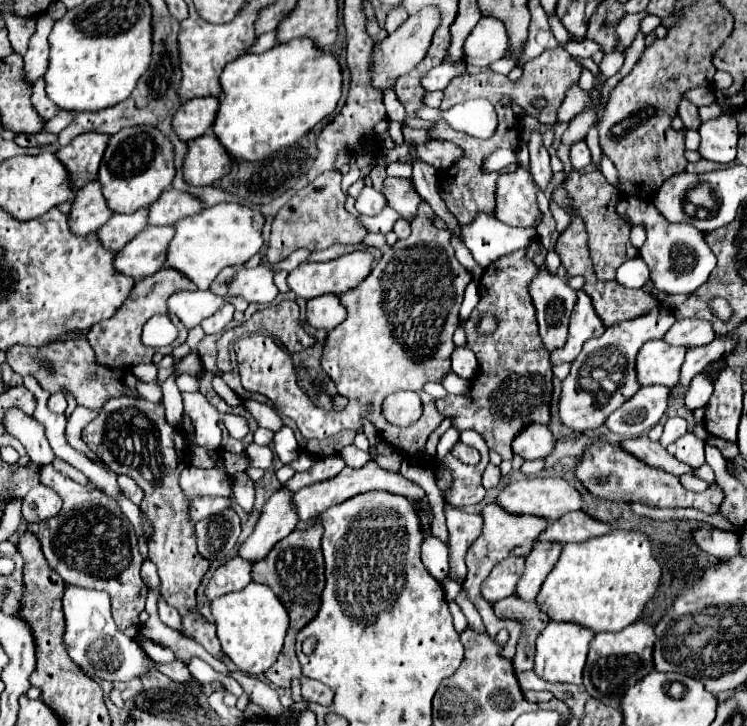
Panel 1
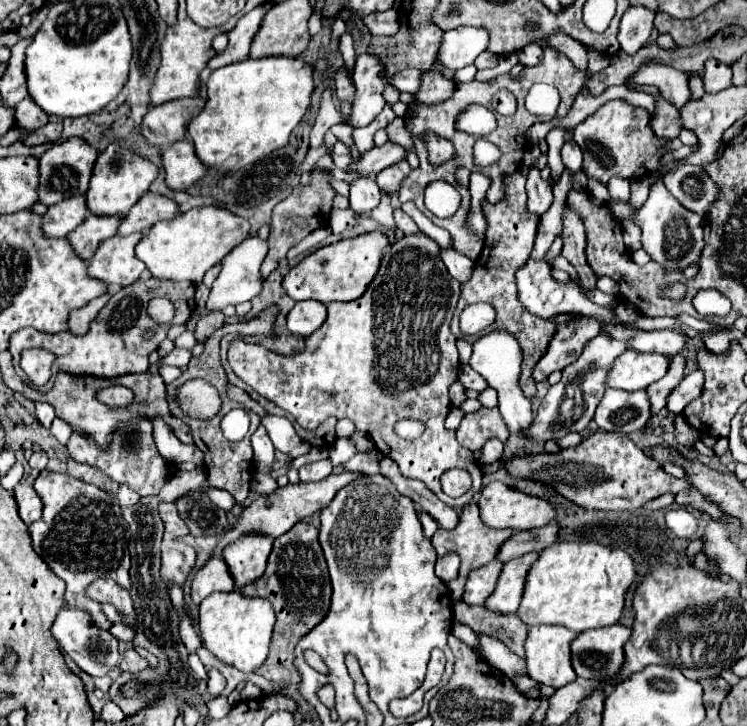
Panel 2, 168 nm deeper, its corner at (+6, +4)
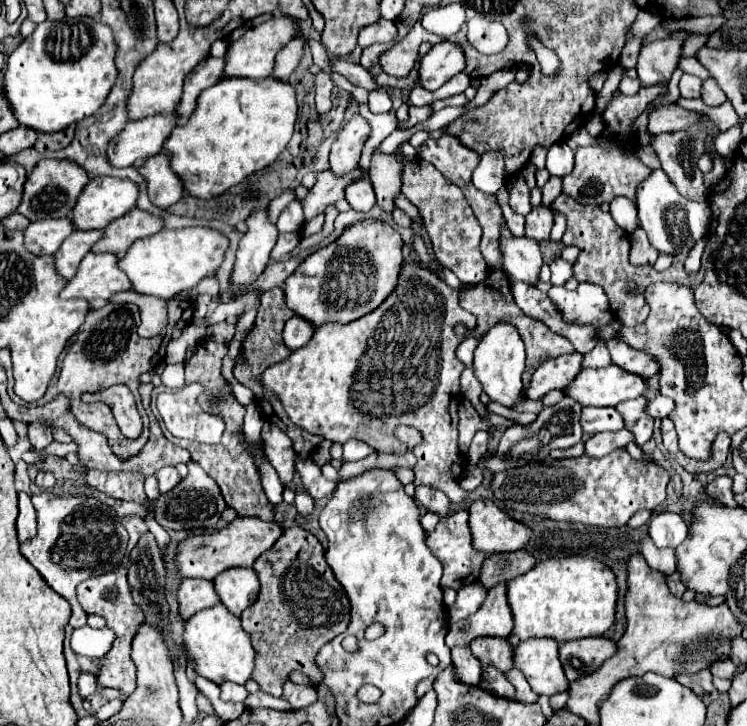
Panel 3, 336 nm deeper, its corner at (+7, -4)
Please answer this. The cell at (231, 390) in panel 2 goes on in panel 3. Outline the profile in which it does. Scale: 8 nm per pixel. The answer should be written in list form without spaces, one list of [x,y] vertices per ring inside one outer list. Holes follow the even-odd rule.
[[[264,425],[262,437],[266,439],[266,457],[276,469],[284,487],[288,487],[296,473],[296,453],[292,441],[274,425]]]

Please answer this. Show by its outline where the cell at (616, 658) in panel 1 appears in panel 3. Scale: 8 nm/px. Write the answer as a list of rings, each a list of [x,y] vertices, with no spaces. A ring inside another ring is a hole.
[[[586,637],[560,643],[560,661],[570,681],[590,675],[614,653],[616,653],[616,643],[606,637]]]

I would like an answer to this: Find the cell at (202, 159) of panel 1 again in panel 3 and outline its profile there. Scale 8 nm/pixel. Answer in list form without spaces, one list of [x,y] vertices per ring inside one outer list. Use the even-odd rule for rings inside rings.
[[[158,153],[154,157],[148,157],[142,165],[140,165],[140,175],[146,181],[146,189],[148,189],[148,199],[160,207],[166,209],[170,205],[174,205],[182,195],[182,183],[176,177],[176,173],[170,169],[170,161],[166,155]]]

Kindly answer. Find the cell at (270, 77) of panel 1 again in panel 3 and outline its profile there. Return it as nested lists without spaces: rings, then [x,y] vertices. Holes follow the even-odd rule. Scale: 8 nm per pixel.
[[[238,77],[222,79],[216,85],[208,87],[204,93],[200,93],[194,115],[168,135],[162,153],[168,155],[172,171],[176,171],[176,175],[182,181],[182,187],[188,191],[190,197],[212,199],[222,195],[232,185],[238,185],[254,171],[268,167],[280,155],[280,151],[288,145],[292,137],[296,113],[298,113],[298,105],[296,105],[294,87],[290,87],[288,83],[282,83],[274,77],[266,77],[260,81],[238,79]]]

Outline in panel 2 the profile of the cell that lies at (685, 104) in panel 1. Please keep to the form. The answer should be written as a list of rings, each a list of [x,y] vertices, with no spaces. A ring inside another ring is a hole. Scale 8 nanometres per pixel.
[[[653,63],[643,65],[627,83],[633,83],[633,85],[651,83],[651,85],[655,85],[661,91],[663,99],[667,99],[677,109],[681,109],[691,99],[687,73],[677,71],[673,67],[667,67],[667,65],[653,65]]]

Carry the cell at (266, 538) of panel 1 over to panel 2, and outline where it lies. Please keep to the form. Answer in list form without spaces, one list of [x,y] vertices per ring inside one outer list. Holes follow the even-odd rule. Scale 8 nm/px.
[[[241,535],[237,543],[231,543],[223,551],[225,563],[231,569],[237,589],[253,583],[263,575],[271,545],[273,541],[267,535]]]

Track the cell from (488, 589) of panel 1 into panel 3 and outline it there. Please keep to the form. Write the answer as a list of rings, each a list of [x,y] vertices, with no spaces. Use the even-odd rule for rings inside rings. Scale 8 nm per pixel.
[[[466,583],[456,597],[456,603],[452,607],[448,607],[448,623],[466,619],[468,615],[476,613],[482,605],[482,601],[486,599],[486,589],[480,583]]]

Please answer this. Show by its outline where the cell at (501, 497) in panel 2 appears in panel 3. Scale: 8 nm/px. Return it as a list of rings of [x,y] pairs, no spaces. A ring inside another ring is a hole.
[[[490,499],[472,501],[468,515],[472,547],[486,555],[518,551],[532,535],[524,523],[510,519],[510,515],[498,509]]]

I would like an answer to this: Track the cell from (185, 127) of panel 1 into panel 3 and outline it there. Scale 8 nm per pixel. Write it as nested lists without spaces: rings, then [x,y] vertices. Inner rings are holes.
[[[156,115],[140,121],[128,121],[126,127],[120,131],[120,135],[116,135],[116,139],[112,139],[112,143],[108,145],[108,161],[112,161],[114,167],[128,167],[128,165],[138,165],[144,159],[160,153],[164,139],[170,135],[176,123],[178,123],[176,115]]]

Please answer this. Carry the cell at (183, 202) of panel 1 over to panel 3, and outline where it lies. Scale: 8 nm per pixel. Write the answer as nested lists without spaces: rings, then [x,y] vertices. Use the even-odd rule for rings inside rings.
[[[134,207],[126,215],[114,219],[112,223],[108,223],[108,227],[104,227],[104,235],[92,245],[92,253],[116,253],[118,257],[122,257],[136,239],[158,233],[162,231],[162,227],[164,225],[160,217]]]

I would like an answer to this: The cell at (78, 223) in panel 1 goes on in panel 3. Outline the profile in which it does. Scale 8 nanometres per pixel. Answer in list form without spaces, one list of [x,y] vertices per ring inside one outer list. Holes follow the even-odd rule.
[[[44,219],[30,223],[24,231],[24,245],[34,255],[54,255],[60,243],[74,231],[70,219]]]

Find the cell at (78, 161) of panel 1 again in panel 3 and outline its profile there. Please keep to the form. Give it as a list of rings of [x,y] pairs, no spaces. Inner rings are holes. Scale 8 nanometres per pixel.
[[[40,159],[40,163],[36,163],[34,171],[28,175],[24,183],[24,197],[16,213],[28,217],[30,221],[40,221],[48,217],[52,219],[70,217],[72,207],[76,205],[76,199],[88,181],[90,177],[84,173],[82,167],[76,167],[76,163],[58,161],[58,159]]]

